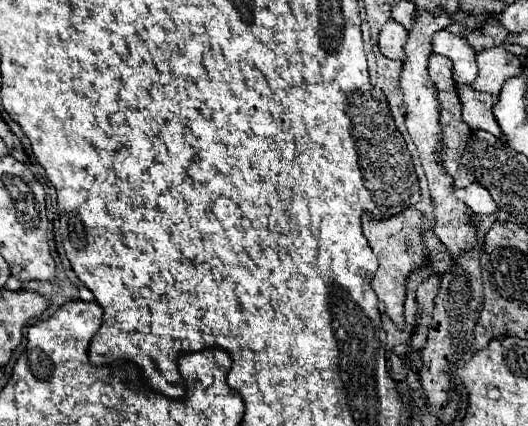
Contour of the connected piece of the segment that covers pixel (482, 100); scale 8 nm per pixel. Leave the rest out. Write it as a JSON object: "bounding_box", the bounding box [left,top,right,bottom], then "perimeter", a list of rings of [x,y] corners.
{"bounding_box":[457,84,503,136],"perimeter":[[[457,84],[457,92],[463,106],[463,120],[471,126],[471,130],[487,130],[495,136],[503,136],[493,116],[493,96],[475,92],[471,86],[465,84]]]}

